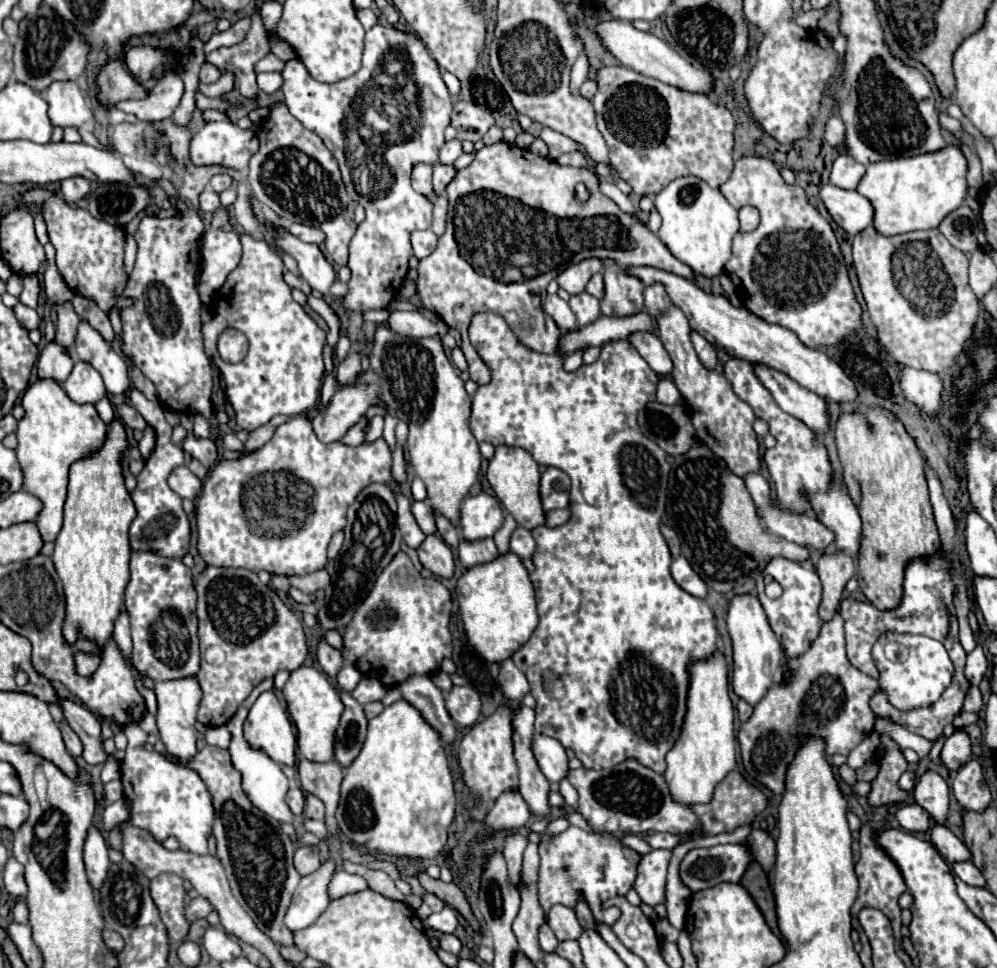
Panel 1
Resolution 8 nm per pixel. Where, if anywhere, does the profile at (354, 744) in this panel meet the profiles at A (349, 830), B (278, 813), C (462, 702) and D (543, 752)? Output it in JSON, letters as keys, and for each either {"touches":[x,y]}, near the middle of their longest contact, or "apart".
{"A":{"touches":[362,745]},"B":"apart","C":"apart","D":"apart"}

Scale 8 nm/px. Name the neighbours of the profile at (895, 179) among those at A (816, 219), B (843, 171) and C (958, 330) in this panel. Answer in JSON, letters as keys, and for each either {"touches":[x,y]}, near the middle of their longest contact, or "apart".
{"A":"apart","B":{"touches":[860,178]},"C":{"touches":[900,233]}}

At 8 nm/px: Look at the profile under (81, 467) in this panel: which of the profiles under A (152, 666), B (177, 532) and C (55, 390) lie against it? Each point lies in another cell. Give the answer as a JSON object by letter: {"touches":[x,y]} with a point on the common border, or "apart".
{"A":{"touches":[128,578]},"B":{"touches":[132,521]},"C":{"touches":[67,480]}}

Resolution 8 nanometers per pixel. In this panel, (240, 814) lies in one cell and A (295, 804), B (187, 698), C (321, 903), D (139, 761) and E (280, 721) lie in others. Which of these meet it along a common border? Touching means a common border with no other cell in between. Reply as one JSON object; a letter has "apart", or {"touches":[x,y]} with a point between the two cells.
{"A":"apart","B":{"touches":[193,757]},"C":{"touches":[289,907]},"D":{"touches":[208,791]},"E":"apart"}

